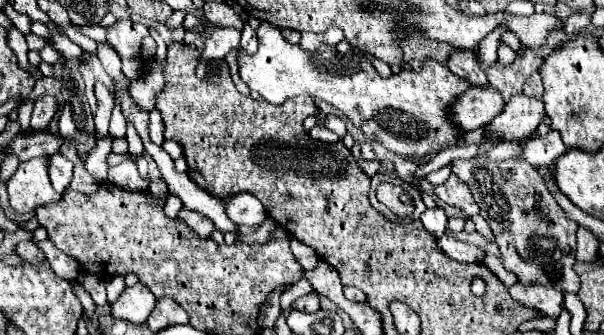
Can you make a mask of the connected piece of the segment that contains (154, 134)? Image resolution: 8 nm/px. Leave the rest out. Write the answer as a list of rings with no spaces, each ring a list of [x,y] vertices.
[[[156,109],[150,111],[150,119],[148,119],[148,137],[152,143],[162,145],[164,143],[164,123],[160,119],[160,113]]]

